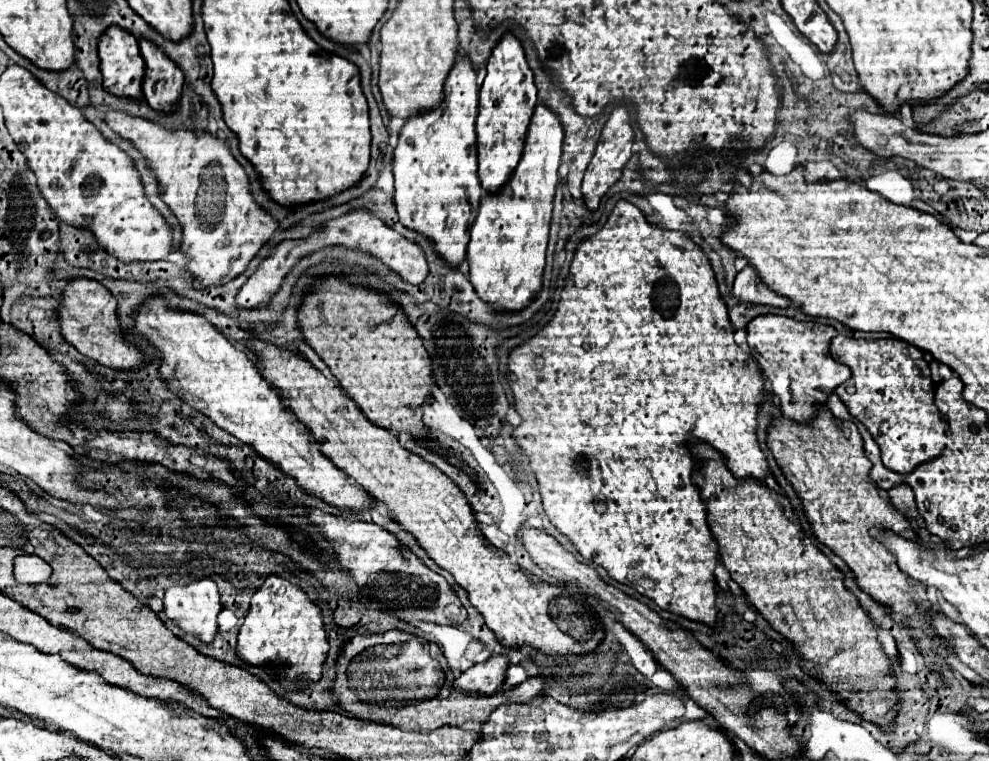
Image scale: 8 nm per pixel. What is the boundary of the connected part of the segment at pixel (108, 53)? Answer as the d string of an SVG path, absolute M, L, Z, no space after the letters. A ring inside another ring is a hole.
M108 29L102 35L98 51L100 51L100 71L104 77L102 87L116 97L142 101L142 81L144 81L146 69L144 69L144 59L140 55L138 41L134 41L130 33L122 33L122 29Z

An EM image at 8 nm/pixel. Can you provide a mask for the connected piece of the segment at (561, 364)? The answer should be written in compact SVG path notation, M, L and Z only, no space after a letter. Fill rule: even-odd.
M618 201L608 223L588 241L580 243L574 261L572 275L566 279L560 307L554 319L528 343L516 347L508 359L510 387L516 399L516 411L522 417L522 425L514 429L514 439L520 449L530 457L530 465L540 483L540 495L544 501L544 511L554 523L554 527L564 533L578 553L604 567L612 579L636 589L640 595L652 599L660 609L682 615L690 621L704 623L708 627L716 625L716 577L714 569L720 561L718 543L714 541L710 527L706 523L706 505L700 499L698 487L692 483L694 457L690 453L690 443L702 441L712 445L718 453L724 455L726 467L734 473L736 479L756 479L762 481L770 475L770 467L764 451L758 443L758 407L766 401L770 393L764 389L764 377L758 363L750 353L742 351L734 341L734 327L728 317L728 307L720 297L718 283L712 271L712 265L706 253L682 231L668 231L654 227L646 221L642 211L628 201ZM536 357L542 357L542 367L536 367Z

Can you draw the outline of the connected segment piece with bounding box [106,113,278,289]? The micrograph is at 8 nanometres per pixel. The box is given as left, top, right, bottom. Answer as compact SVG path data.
M108 113L106 123L116 135L120 135L122 139L128 139L144 155L146 167L152 169L160 185L162 201L170 207L170 211L176 215L176 219L182 225L180 251L188 259L184 269L196 281L196 285L204 289L210 285L226 285L228 281L240 277L246 271L248 263L258 255L262 245L278 229L278 223L274 221L272 215L268 215L266 211L258 209L258 205L254 205L254 199L250 197L250 191L248 191L248 177L242 165L236 163L236 159L232 157L228 145L208 133L196 137L194 133L184 129L166 131L148 119L128 117L124 113Z

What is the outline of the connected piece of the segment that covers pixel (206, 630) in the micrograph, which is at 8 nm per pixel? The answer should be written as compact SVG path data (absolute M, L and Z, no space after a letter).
M204 577L200 581L192 581L192 583L184 585L184 587L174 585L164 595L164 611L166 611L166 617L172 619L184 633L194 635L202 643L212 643L214 635L218 631L216 617L222 611L218 587L216 587L216 583L210 577Z

